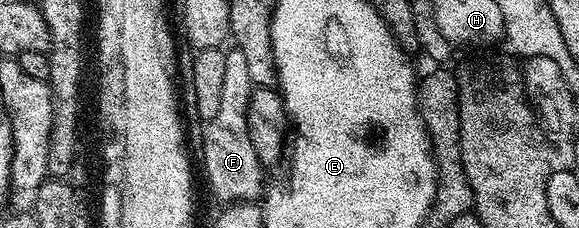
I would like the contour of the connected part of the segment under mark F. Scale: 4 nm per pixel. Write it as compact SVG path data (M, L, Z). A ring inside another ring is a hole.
M232 47L225 52L225 76L222 78L218 114L205 124L202 143L202 161L211 191L222 203L254 201L264 191L264 166L256 155L249 138L248 112L252 97L250 61L243 48ZM264 185L264 186L263 186Z

